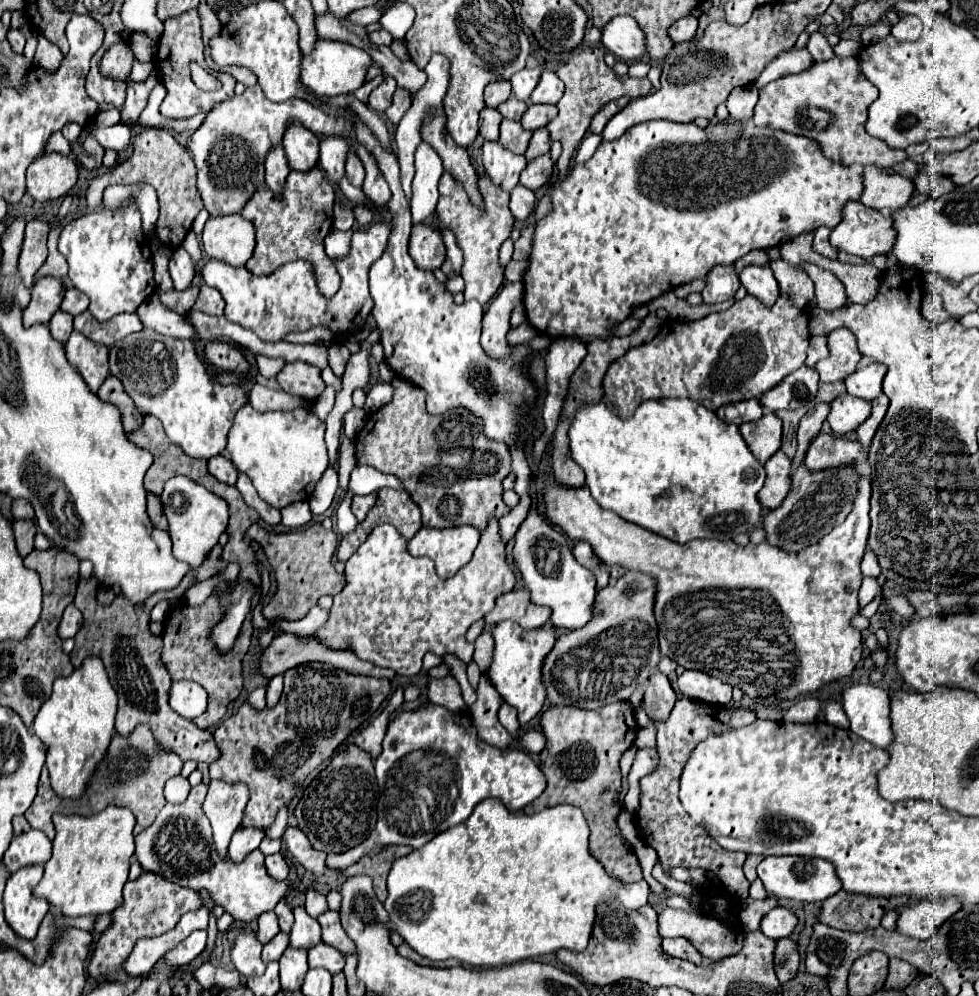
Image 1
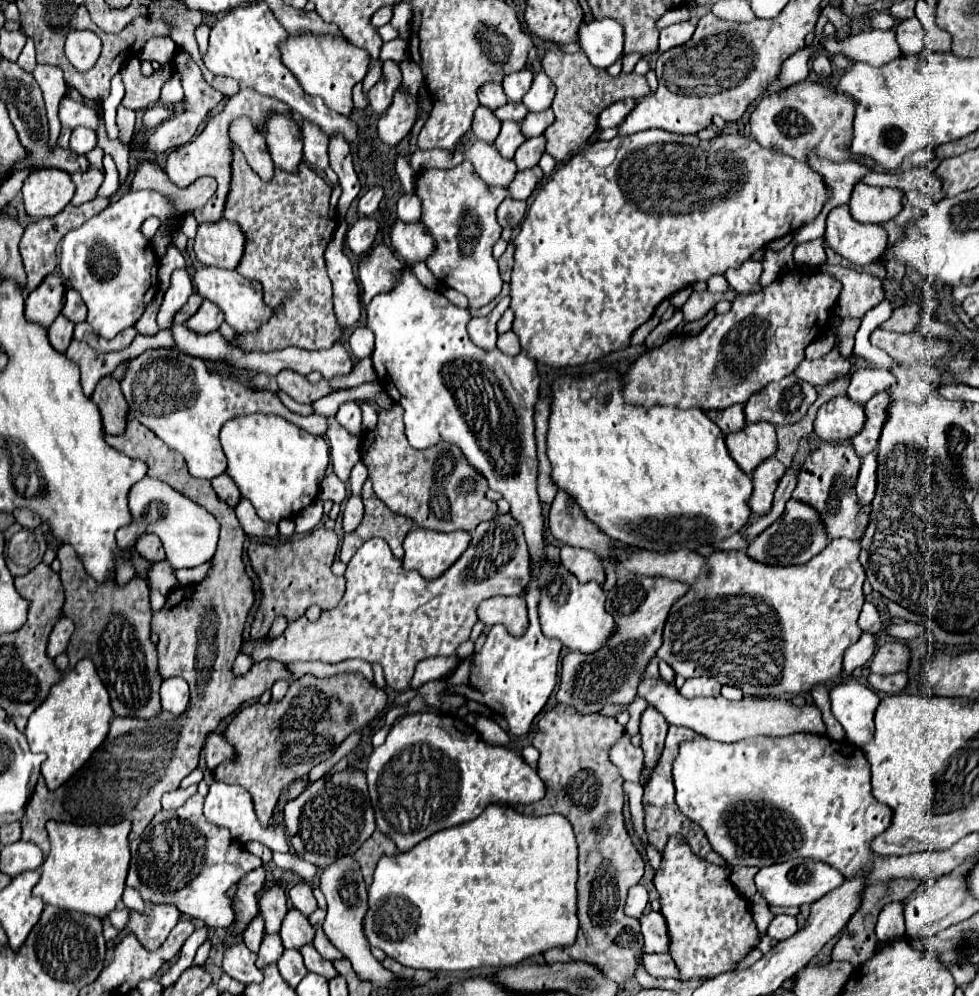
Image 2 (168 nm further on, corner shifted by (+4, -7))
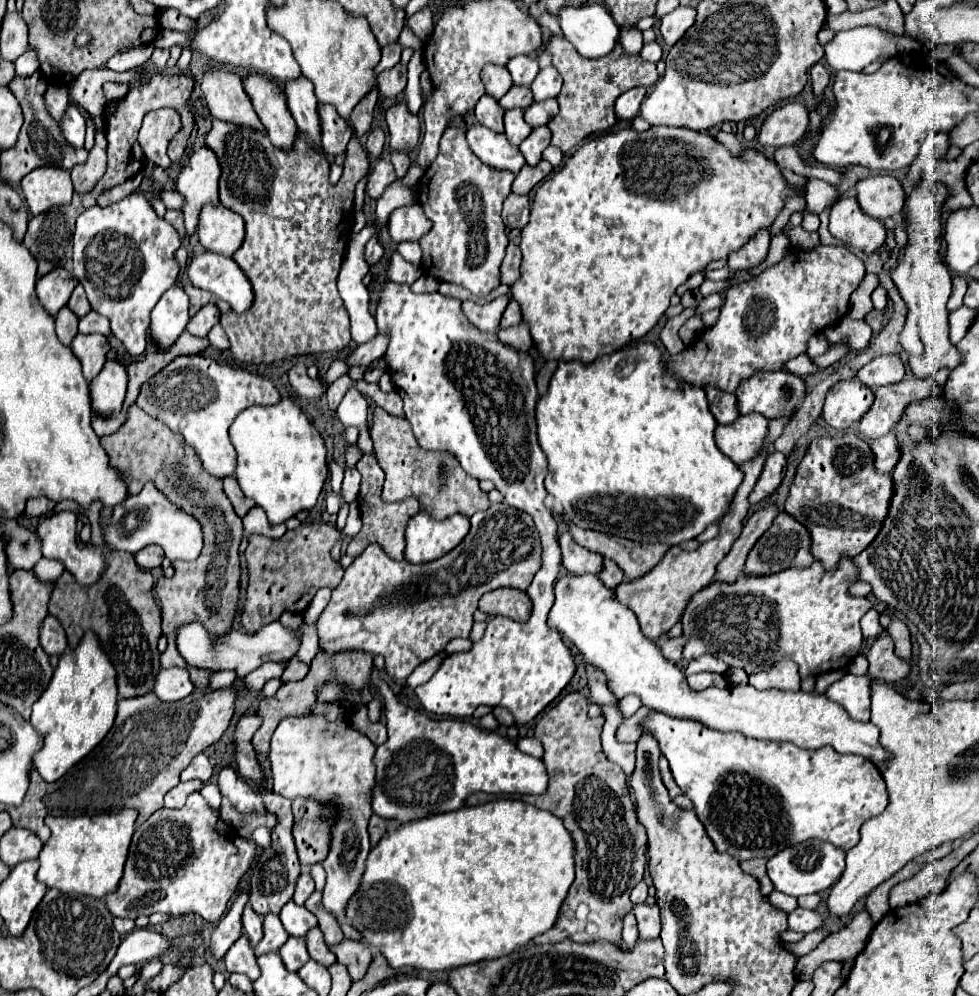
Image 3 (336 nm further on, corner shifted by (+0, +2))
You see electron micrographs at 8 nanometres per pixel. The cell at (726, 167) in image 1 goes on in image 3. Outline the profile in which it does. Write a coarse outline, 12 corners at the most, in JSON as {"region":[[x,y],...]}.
{"region":[[653,126],[539,186],[511,294],[545,360],[643,338],[769,228],[777,162]]}

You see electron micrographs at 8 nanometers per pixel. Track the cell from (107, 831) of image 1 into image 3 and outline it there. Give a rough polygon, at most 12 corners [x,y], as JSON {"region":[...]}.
{"region":[[133,808],[47,816],[37,880],[103,898],[135,832]]}

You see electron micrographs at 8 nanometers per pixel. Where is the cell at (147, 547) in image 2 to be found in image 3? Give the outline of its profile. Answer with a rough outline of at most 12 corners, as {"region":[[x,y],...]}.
{"region":[[159,546],[143,548],[135,562],[145,570],[159,568],[165,558]]}

